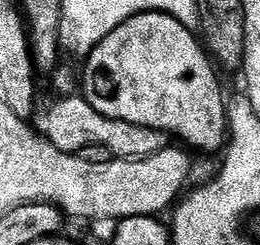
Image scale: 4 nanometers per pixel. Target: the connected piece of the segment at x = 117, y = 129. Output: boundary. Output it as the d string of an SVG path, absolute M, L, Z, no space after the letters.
M71 94L55 99L55 104L46 112L40 123L40 131L56 150L64 150L81 154L88 146L104 146L111 157L120 160L139 160L152 158L152 154L160 154L160 150L168 147L165 132L152 130L148 126L136 126L132 122L120 122L116 118L108 118L100 114L82 94Z

